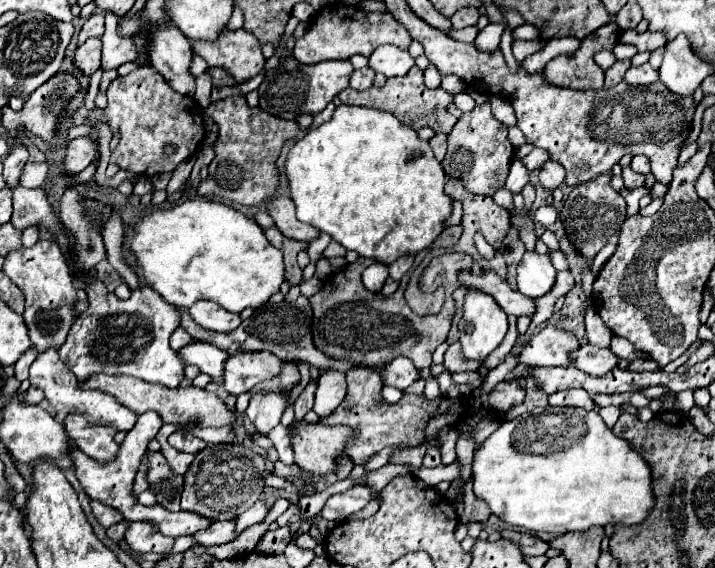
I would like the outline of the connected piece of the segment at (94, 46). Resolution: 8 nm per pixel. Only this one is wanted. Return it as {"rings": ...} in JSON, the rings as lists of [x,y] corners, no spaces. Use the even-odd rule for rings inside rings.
{"rings":[[[90,38],[84,46],[80,46],[74,54],[74,68],[80,70],[84,76],[92,76],[100,68],[102,56],[102,40]]]}

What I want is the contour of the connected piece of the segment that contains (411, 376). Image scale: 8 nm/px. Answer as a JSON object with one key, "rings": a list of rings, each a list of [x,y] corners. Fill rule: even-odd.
{"rings":[[[404,356],[386,364],[380,374],[382,374],[382,382],[386,386],[394,386],[398,390],[406,390],[412,382],[420,380],[420,370],[416,370],[416,366]]]}

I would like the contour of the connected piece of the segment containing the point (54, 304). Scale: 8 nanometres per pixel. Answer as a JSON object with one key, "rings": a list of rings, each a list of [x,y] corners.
{"rings":[[[38,240],[32,248],[16,248],[4,256],[2,272],[24,292],[26,296],[26,310],[24,320],[30,330],[30,340],[38,346],[40,352],[46,348],[60,348],[66,340],[68,330],[72,328],[74,320],[78,318],[72,312],[72,302],[76,298],[76,288],[72,284],[66,260],[56,248],[54,240]]]}

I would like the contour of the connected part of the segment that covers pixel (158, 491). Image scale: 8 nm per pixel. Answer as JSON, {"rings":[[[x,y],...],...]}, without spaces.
{"rings":[[[148,452],[146,458],[148,458],[146,478],[148,478],[150,490],[158,498],[158,504],[170,512],[178,512],[180,494],[184,488],[184,476],[172,472],[172,468],[168,466],[162,452]]]}

